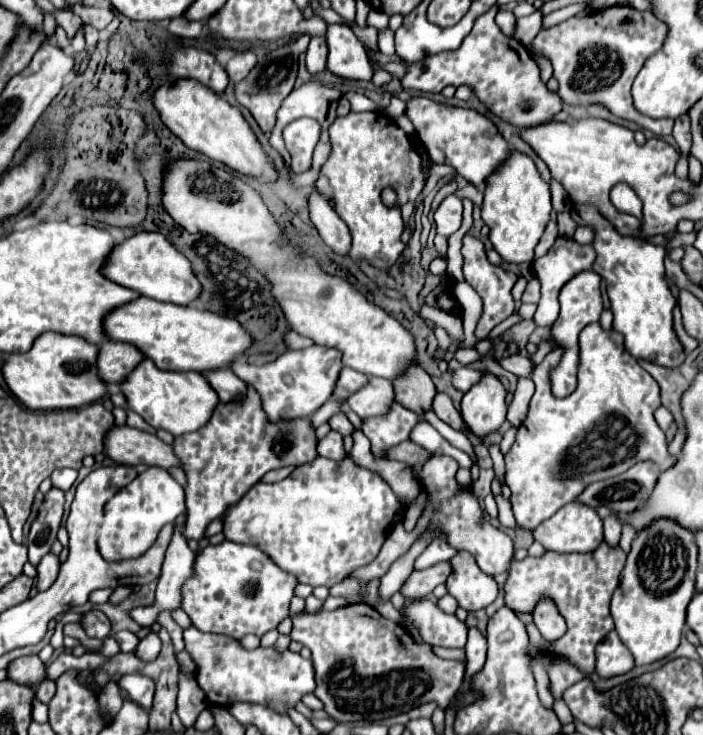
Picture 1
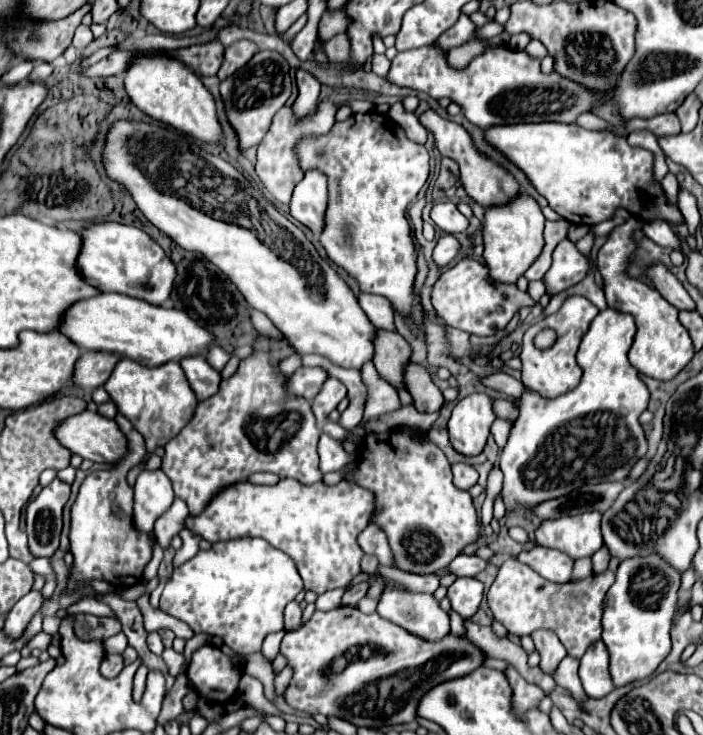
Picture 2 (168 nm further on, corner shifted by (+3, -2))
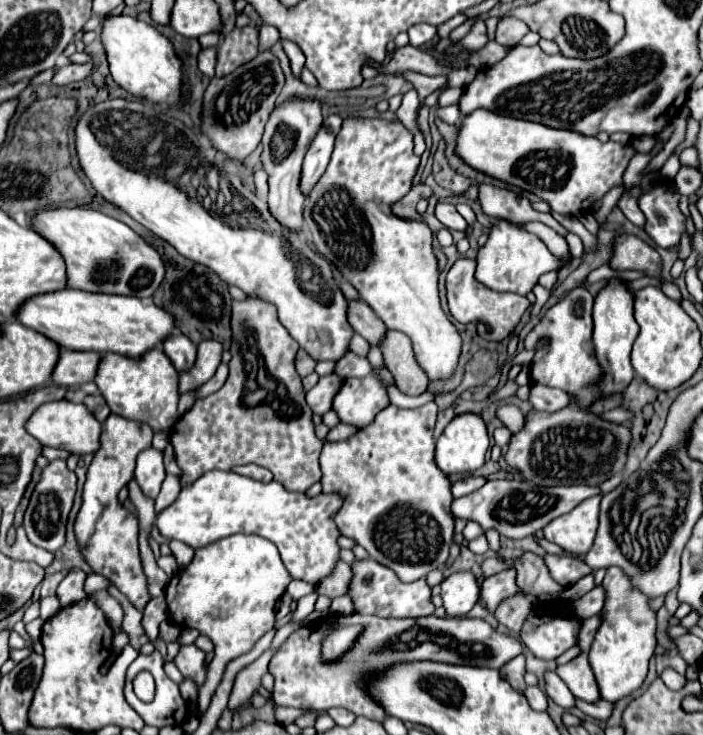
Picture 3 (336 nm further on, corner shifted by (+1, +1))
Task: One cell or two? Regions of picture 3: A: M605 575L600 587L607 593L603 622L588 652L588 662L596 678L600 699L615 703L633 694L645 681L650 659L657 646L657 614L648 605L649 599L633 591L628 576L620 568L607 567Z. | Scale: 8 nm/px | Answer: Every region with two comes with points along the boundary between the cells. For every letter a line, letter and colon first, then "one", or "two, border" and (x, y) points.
A: one

